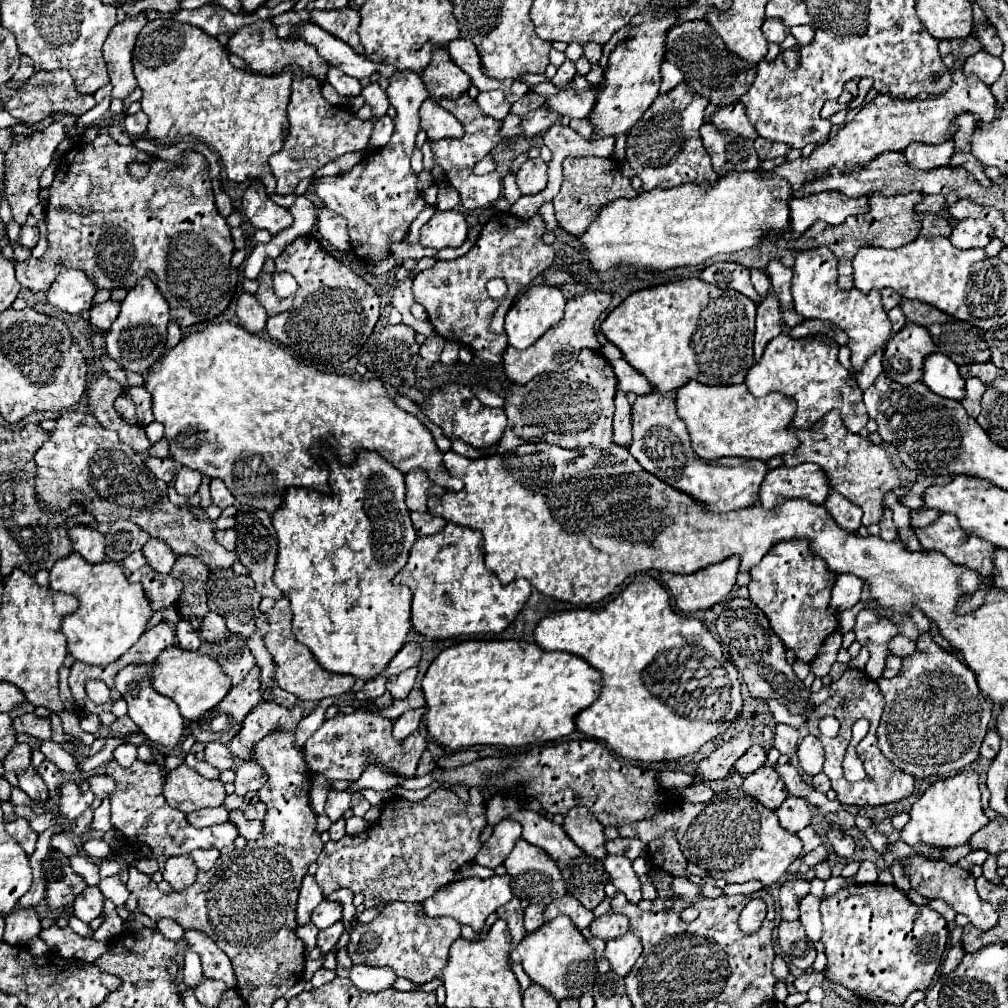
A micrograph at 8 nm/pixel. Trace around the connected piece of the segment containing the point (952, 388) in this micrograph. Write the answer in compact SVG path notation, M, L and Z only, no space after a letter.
M932 353L926 357L922 381L928 385L930 391L934 391L940 397L960 401L962 395L966 393L964 379L958 373L958 365L942 353Z

